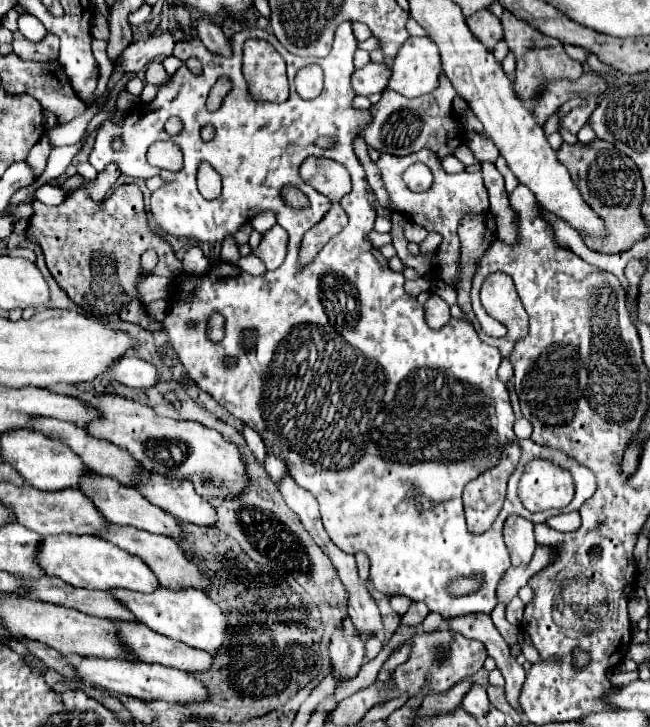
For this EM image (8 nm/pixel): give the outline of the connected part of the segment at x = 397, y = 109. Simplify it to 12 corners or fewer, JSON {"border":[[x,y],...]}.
{"border":[[392,89],[370,107],[368,147],[440,159],[464,139],[450,117],[456,89],[408,99]]}

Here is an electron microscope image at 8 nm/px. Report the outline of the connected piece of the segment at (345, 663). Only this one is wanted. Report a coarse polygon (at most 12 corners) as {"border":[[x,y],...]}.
{"border":[[340,627],[330,657],[336,681],[360,671],[364,641]]}

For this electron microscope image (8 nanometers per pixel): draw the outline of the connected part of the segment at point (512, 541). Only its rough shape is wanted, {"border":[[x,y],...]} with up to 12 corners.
{"border":[[508,517],[504,543],[512,565],[528,565],[534,553],[532,523]]}

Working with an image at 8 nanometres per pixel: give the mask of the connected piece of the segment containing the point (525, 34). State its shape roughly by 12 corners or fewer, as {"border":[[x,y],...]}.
{"border":[[510,11],[500,19],[516,55],[514,91],[534,103],[548,79],[578,79],[562,43]]}

